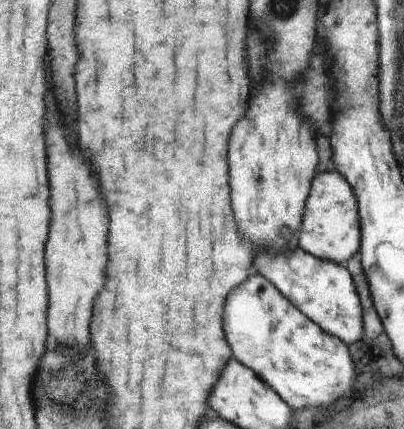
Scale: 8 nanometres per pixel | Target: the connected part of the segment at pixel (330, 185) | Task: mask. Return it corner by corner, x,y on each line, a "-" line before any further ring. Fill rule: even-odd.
324,171
313,178
313,189
309,190
302,215
299,244
302,250
326,261
344,264
350,257
358,255
361,248
361,221
360,208
357,206
357,197
352,194
353,187
338,171

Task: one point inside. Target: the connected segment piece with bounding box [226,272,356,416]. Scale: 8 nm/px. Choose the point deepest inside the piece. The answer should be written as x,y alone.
308,367

